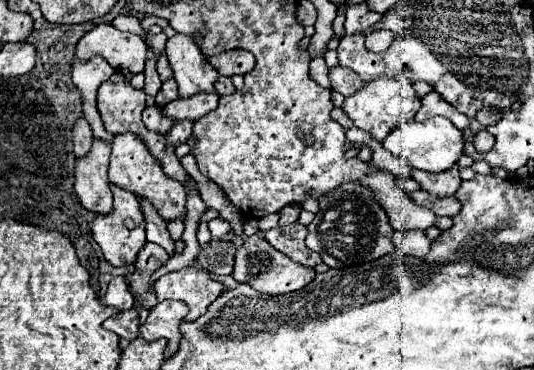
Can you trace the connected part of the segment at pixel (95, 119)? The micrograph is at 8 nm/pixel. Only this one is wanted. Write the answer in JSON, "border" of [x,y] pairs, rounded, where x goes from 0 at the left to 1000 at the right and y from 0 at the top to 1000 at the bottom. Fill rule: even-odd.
{"border":[[[172,151],[169,162],[139,162],[135,178],[135,222],[154,254],[157,276],[157,319],[172,341],[172,357],[195,351],[187,308],[180,297],[180,243],[187,238],[191,222],[199,222],[213,200],[213,184],[191,157],[191,151]]]}

